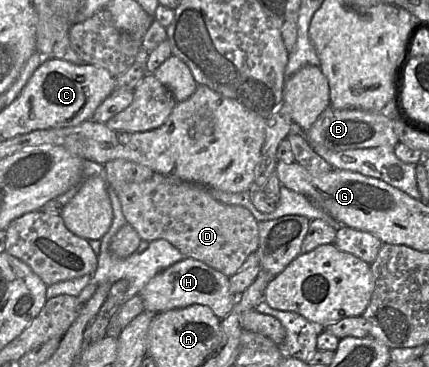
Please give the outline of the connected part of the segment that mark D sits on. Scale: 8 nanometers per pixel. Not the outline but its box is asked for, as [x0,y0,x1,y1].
[116,172,259,276]

